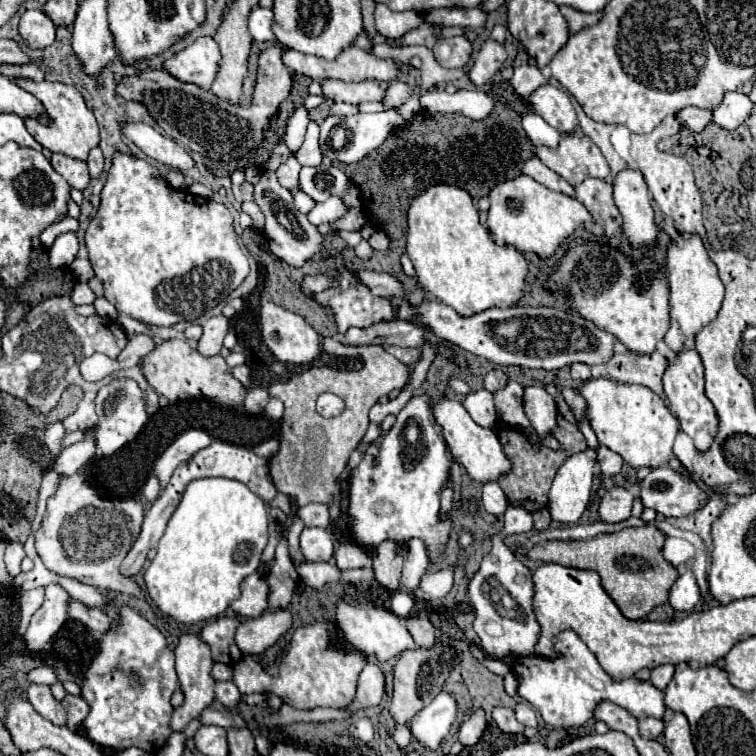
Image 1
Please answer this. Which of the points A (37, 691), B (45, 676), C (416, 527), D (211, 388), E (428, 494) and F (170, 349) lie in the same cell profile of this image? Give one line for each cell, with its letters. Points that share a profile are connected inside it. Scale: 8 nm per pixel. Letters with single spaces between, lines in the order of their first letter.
A
B
C E
D F

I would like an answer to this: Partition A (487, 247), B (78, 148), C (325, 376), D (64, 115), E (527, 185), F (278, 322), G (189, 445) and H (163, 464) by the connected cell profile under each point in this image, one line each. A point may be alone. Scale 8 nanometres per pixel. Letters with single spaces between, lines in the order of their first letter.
A
B D
C
E
F
G H

